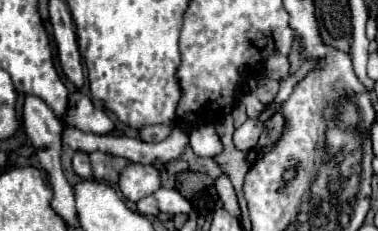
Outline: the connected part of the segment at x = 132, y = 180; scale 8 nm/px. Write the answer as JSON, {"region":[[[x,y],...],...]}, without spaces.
{"region":[[[131,163],[119,177],[119,187],[129,201],[139,201],[161,187],[161,175],[153,165]]]}

